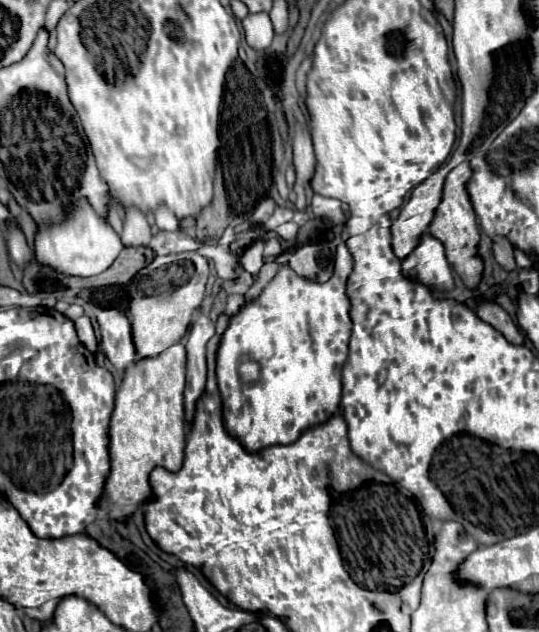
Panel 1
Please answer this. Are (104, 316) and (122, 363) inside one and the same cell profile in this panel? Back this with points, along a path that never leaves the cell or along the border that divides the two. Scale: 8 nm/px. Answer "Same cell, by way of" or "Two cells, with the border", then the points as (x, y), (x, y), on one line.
Same cell, by way of (124, 333)

